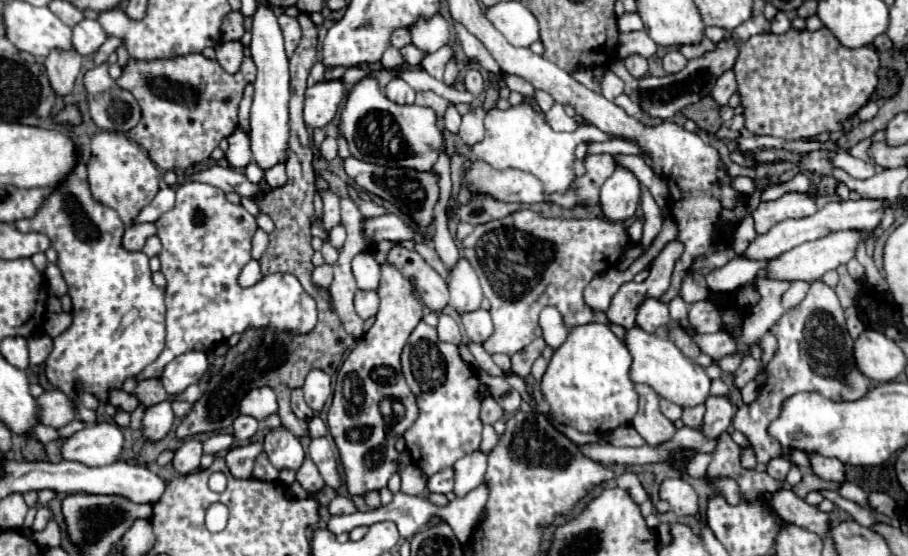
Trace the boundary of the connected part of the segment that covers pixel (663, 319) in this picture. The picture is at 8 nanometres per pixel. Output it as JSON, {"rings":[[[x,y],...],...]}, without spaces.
{"rings":[[[648,298],[640,308],[638,308],[638,316],[636,316],[636,326],[640,326],[644,332],[652,334],[658,328],[664,328],[670,324],[670,316],[668,316],[668,306],[662,304],[660,300]]]}

